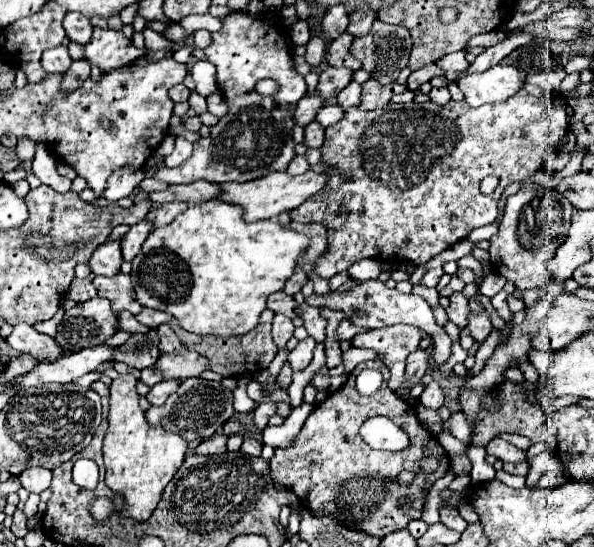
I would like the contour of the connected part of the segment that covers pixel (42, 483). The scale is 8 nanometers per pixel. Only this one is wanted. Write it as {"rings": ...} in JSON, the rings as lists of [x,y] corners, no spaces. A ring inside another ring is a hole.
{"rings":[[[29,468],[27,472],[23,472],[19,476],[23,488],[27,488],[29,492],[43,492],[49,486],[49,472],[47,470],[39,470],[39,468]]]}

